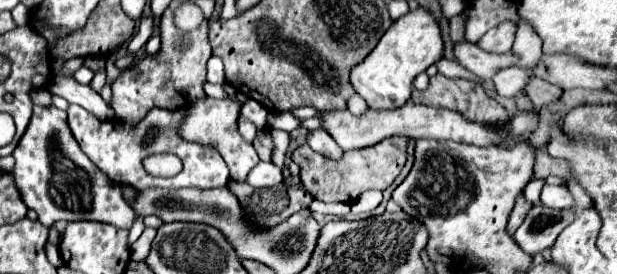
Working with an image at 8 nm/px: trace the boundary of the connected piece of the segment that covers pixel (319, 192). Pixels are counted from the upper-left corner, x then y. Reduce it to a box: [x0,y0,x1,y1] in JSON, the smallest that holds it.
[294,136,410,202]

